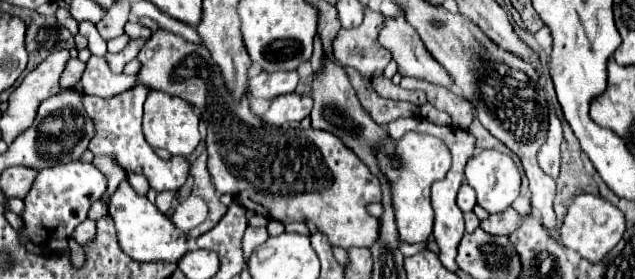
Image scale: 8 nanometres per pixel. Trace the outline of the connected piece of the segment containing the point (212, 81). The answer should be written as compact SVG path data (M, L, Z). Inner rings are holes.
M156 31L136 59L142 67L134 87L144 85L150 91L176 95L192 107L198 107L202 117L208 119L208 171L218 193L240 197L236 201L242 207L266 219L276 219L280 223L312 221L316 229L328 237L330 245L348 249L370 247L376 241L378 219L368 215L366 205L370 201L380 201L380 183L336 135L292 127L288 137L278 135L282 133L280 127L268 125L262 117L252 115L246 95L234 101L220 67L216 67L204 45L188 43L170 31Z

